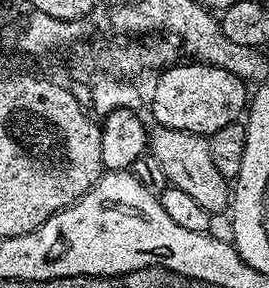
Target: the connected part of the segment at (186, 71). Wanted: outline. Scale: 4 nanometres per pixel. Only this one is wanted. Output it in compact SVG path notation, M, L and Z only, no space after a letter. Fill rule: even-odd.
M177 62L159 73L156 85L150 92L150 108L155 123L162 128L186 130L199 136L212 136L222 126L237 123L245 115L250 100L245 81L239 80L230 70L213 64Z

